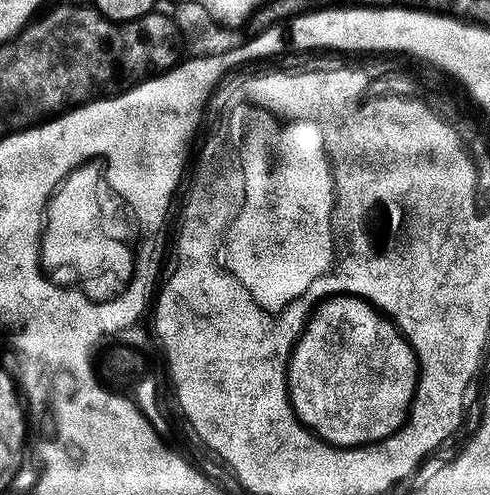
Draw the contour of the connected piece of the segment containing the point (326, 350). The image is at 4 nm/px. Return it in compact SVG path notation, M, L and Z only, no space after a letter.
M332 295L320 300L313 312L308 316L307 324L303 326L299 340L295 342L295 349L291 352L291 361L287 365L287 394L291 396L291 405L299 417L302 425L307 426L316 437L328 441L331 445L340 447L354 447L356 445L373 445L376 441L393 435L403 428L407 421L407 414L411 411L411 400L415 397L415 389L419 386L419 361L411 345L403 338L395 322L380 313L374 305L361 297L350 295Z

